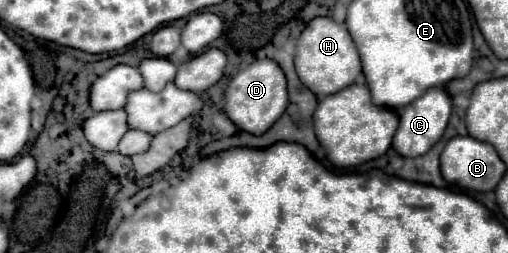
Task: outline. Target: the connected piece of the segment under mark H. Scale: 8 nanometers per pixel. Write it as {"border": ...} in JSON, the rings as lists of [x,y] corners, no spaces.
{"border":[[[313,18],[299,36],[297,54],[295,54],[295,70],[301,82],[315,96],[329,96],[345,86],[351,86],[361,74],[361,60],[349,32],[343,24],[337,24],[331,18]]]}

